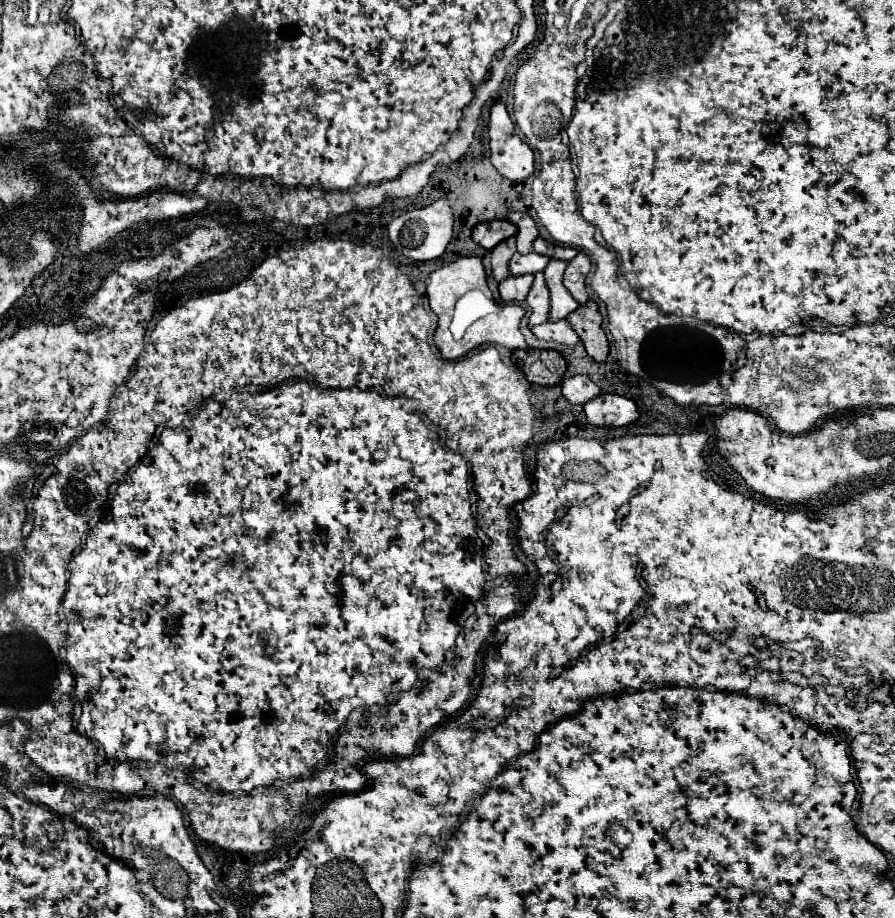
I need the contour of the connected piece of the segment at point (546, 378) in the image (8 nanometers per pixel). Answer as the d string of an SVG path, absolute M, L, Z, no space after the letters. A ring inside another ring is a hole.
M517 350L517 362L529 382L541 386L555 386L567 372L567 362L557 350Z

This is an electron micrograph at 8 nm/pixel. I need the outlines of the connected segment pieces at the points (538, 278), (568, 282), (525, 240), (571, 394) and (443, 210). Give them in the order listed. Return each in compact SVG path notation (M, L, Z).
M543 272L535 274L533 286L527 296L527 304L531 306L531 318L529 318L529 328L535 324L543 324L549 318L549 290L543 280Z
M579 252L571 262L567 262L567 270L563 274L563 284L565 288L571 292L571 296L579 302L585 304L587 302L587 288L585 288L585 278L591 270L591 262L587 258L587 254Z
M511 212L507 218L511 222L515 222L517 228L519 228L519 232L517 232L517 252L529 254L533 250L533 240L539 236L535 220L525 212Z
M569 376L561 382L561 388L563 388L563 396L571 404L585 404L601 392L599 386L593 384L587 376Z
M439 198L437 202L433 202L425 208L405 212L399 218L391 220L389 238L395 244L395 248L409 260L419 260L419 262L435 260L445 252L445 248L453 236L453 224L455 224L455 218L453 218L453 208L449 206L449 200Z

